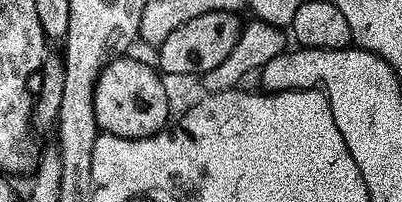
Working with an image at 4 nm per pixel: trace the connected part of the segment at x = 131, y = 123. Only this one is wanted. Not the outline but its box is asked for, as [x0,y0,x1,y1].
[93,55,169,137]

